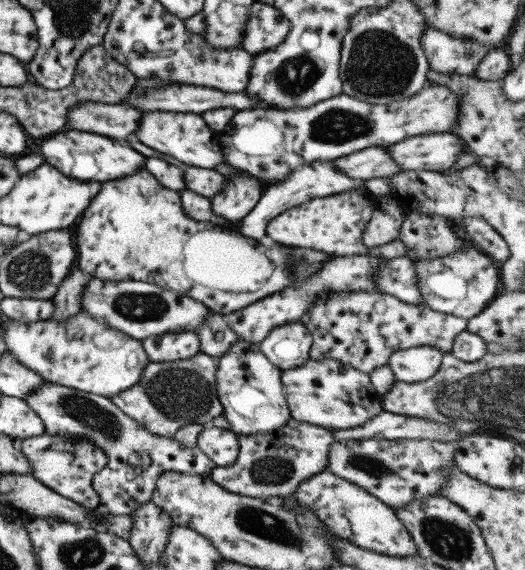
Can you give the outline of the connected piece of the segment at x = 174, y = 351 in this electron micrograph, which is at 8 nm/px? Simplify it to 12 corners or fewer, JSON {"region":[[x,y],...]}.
{"region":[[193,331],[155,335],[141,343],[151,362],[201,353]]}

